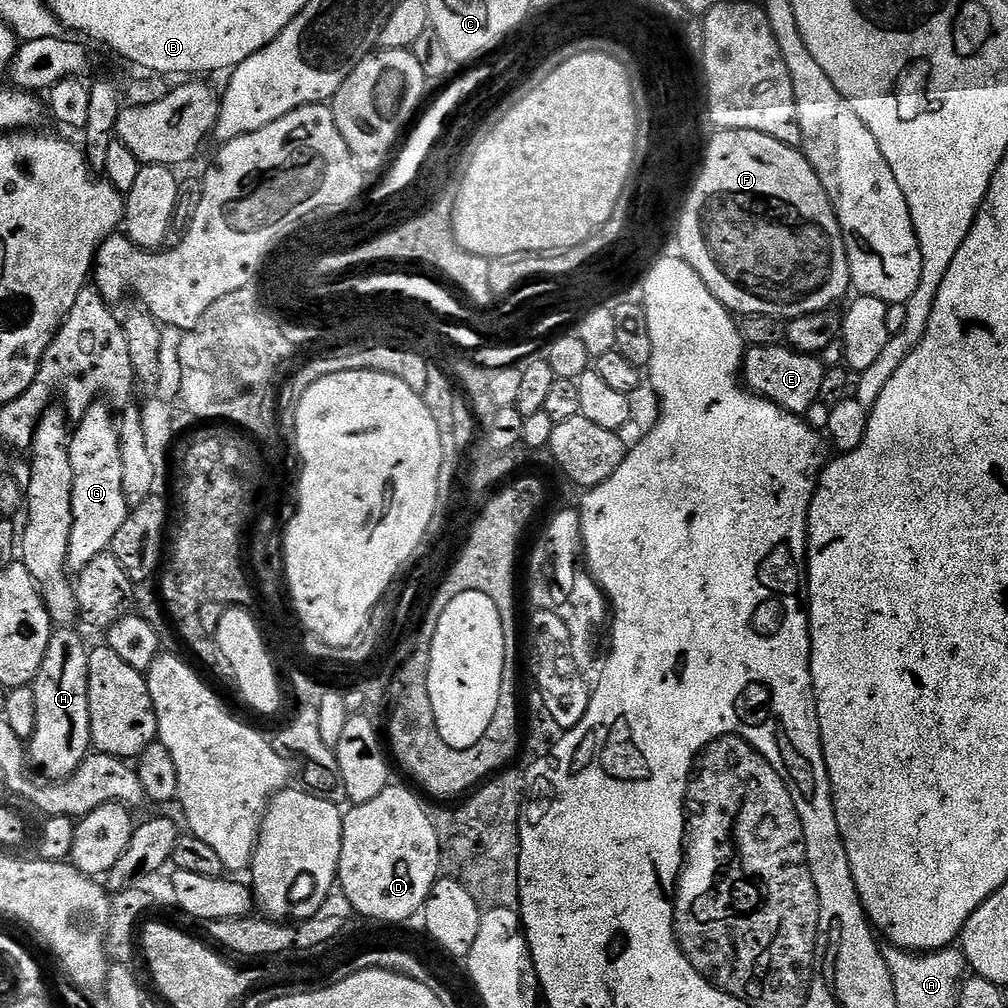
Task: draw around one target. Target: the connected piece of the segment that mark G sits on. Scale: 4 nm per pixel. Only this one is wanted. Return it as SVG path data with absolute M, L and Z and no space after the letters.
M104 402L92 404L70 432L68 449L74 470L74 490L67 565L72 570L84 568L86 562L94 562L94 558L111 549L114 534L122 530L122 522L126 522L130 511L126 494L122 494L120 430L111 410Z

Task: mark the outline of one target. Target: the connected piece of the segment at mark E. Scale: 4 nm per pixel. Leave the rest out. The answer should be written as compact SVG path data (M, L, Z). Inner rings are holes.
M755 346L747 349L742 365L742 380L757 396L774 402L795 416L804 416L812 407L817 407L822 378L826 371L820 356L807 356L804 352L793 352L787 346Z

